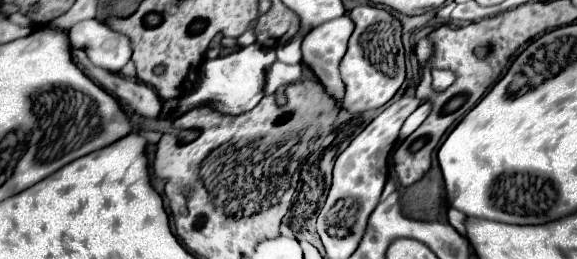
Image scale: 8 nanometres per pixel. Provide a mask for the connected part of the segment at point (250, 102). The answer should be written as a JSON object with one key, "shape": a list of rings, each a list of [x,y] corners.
{"shape":[[[258,43],[242,47],[240,51],[234,51],[230,55],[224,57],[216,57],[216,59],[208,59],[204,61],[204,65],[200,67],[200,77],[194,85],[194,89],[182,97],[180,101],[180,109],[182,113],[186,113],[192,107],[198,105],[210,105],[220,111],[220,113],[228,113],[228,115],[240,115],[244,111],[254,109],[262,95],[264,95],[264,75],[266,69],[276,61],[276,53],[272,47],[262,47]]]}

